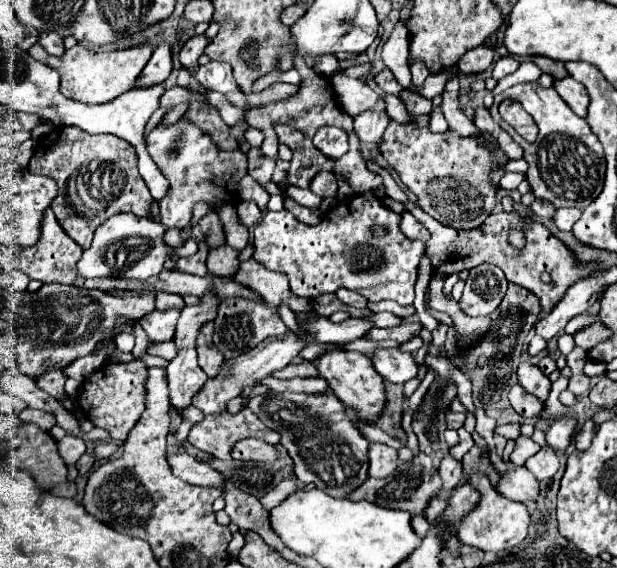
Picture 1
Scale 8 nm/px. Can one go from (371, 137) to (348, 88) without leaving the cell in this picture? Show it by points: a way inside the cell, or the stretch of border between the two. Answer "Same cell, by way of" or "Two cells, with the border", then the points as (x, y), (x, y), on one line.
Two cells, with the border (352, 116), (358, 115), (360, 112), (363, 112), (366, 108), (371, 108), (374, 104), (376, 104), (376, 100), (379, 100), (380, 97)

